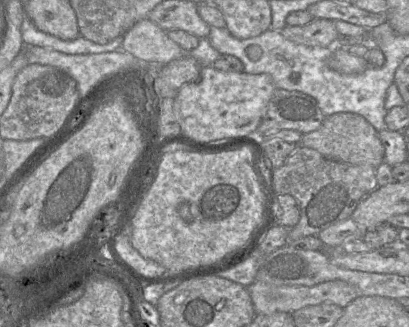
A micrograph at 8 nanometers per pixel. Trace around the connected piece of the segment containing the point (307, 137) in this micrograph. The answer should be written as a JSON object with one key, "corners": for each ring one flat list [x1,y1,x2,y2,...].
{"corners":[[339,112,325,118,321,126,303,134,301,145,317,150,323,156,353,165,370,165,377,168,383,163,384,146,375,128,361,115]]}

